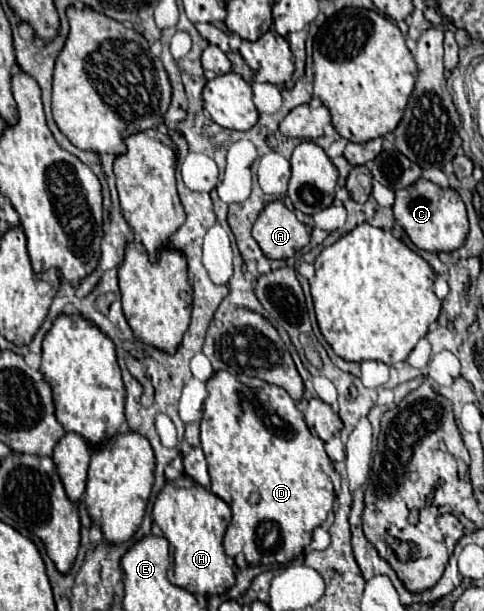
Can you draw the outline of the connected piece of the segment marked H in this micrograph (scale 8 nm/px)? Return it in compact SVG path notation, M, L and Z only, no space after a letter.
M190 477L168 481L154 503L154 523L162 529L170 543L172 563L168 579L172 585L182 587L192 595L224 595L236 581L234 559L222 549L222 539L230 523L230 507L212 491L190 489L192 485L194 481Z

